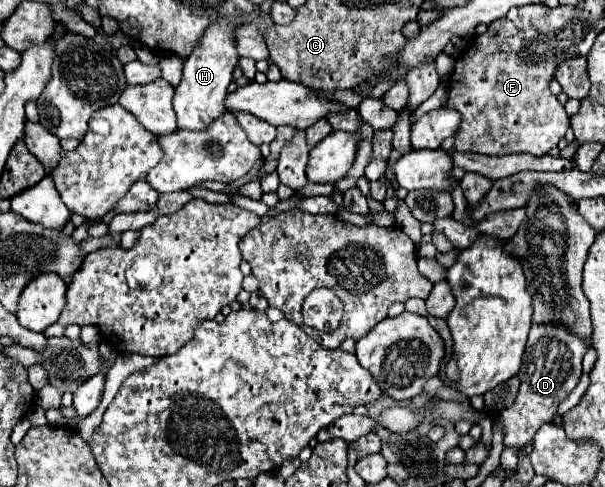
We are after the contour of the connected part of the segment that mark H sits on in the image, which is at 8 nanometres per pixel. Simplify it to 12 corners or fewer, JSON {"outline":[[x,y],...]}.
{"outline":[[219,19],[185,59],[177,129],[225,113],[239,61],[235,25]]}

